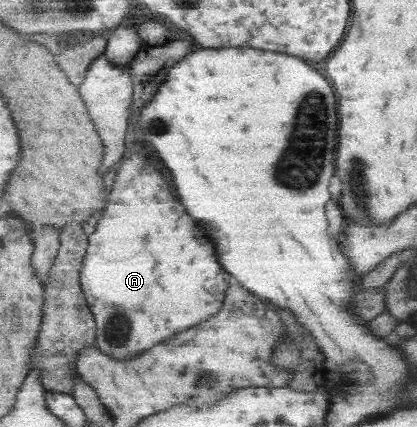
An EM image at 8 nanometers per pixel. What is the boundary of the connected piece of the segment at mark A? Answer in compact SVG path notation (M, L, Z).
M172 41L171 43L166 43L165 45L159 45L157 47L144 45L138 51L138 54L135 56L134 60L130 65L128 65L128 69L130 70L130 74L132 80L134 81L134 117L133 121L135 121L134 133L135 134L135 147L132 148L129 155L131 157L125 158L123 161L123 167L119 169L119 173L117 173L117 181L115 181L115 187L113 187L113 193L111 193L111 197L109 197L109 205L107 205L107 211L105 211L105 215L103 215L103 219L101 219L101 223L99 223L99 227L97 227L97 231L92 233L90 236L90 246L88 247L86 253L86 261L81 273L82 276L82 288L84 294L86 295L86 299L91 301L90 308L95 314L96 323L98 325L98 337L96 338L96 345L101 351L104 351L107 355L114 357L115 359L133 359L134 357L138 357L144 351L151 349L151 347L155 347L157 343L163 343L163 341L169 341L173 335L177 335L177 333L181 333L181 331L187 331L187 329L193 329L195 325L199 325L199 323L203 323L203 321L207 321L207 317L211 317L211 315L215 315L215 313L219 313L222 310L224 301L226 301L226 291L229 289L229 283L231 283L231 275L227 273L223 267L221 267L222 263L217 261L217 249L215 249L215 245L213 245L213 241L211 241L211 237L205 233L205 229L201 227L201 225L197 225L195 223L195 219L185 211L185 207L177 201L175 195L173 195L173 191L171 191L171 185L167 183L167 179L163 177L163 173L161 173L160 169L156 169L151 165L154 161L147 158L147 148L146 144L141 145L141 135L140 129L140 111L147 107L147 104L155 97L157 90L161 87L161 84L167 79L170 69L175 67L189 51L191 51L191 47L193 47L193 43L189 43L189 41Z

